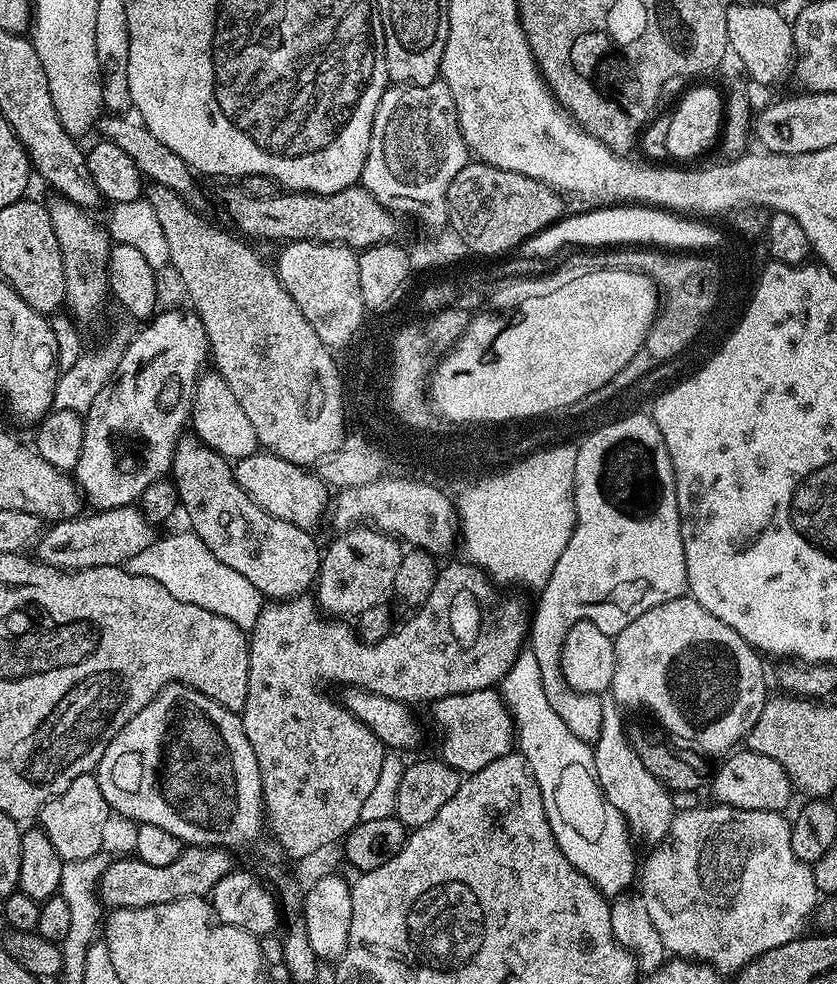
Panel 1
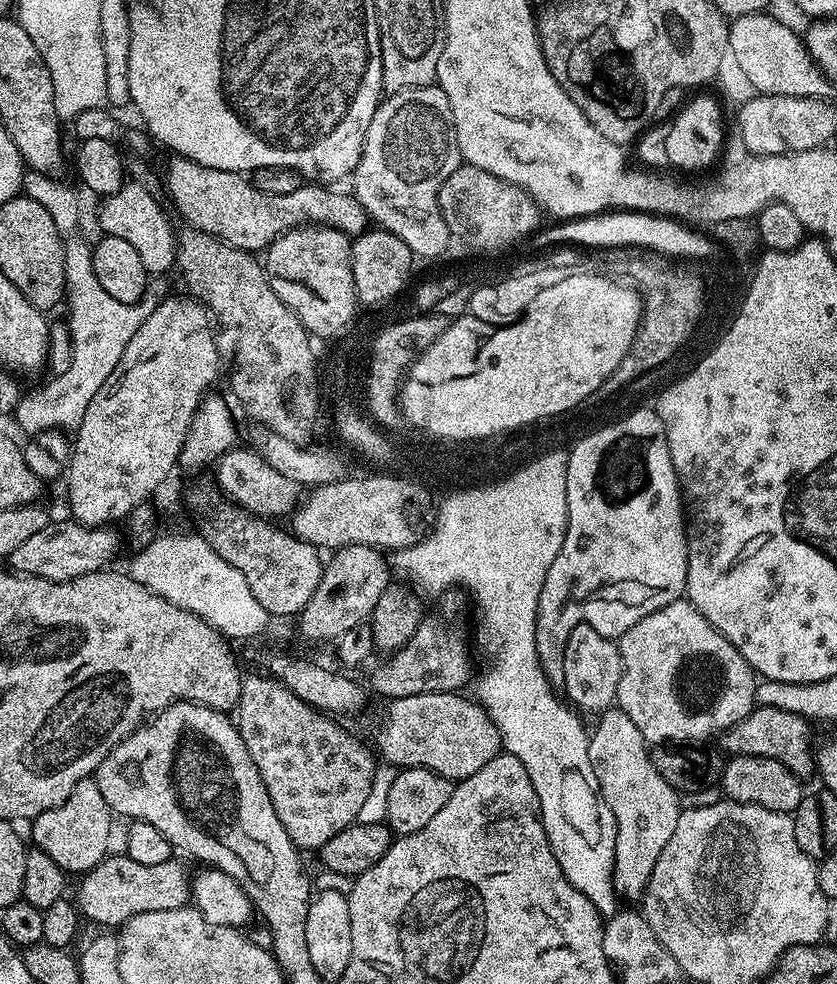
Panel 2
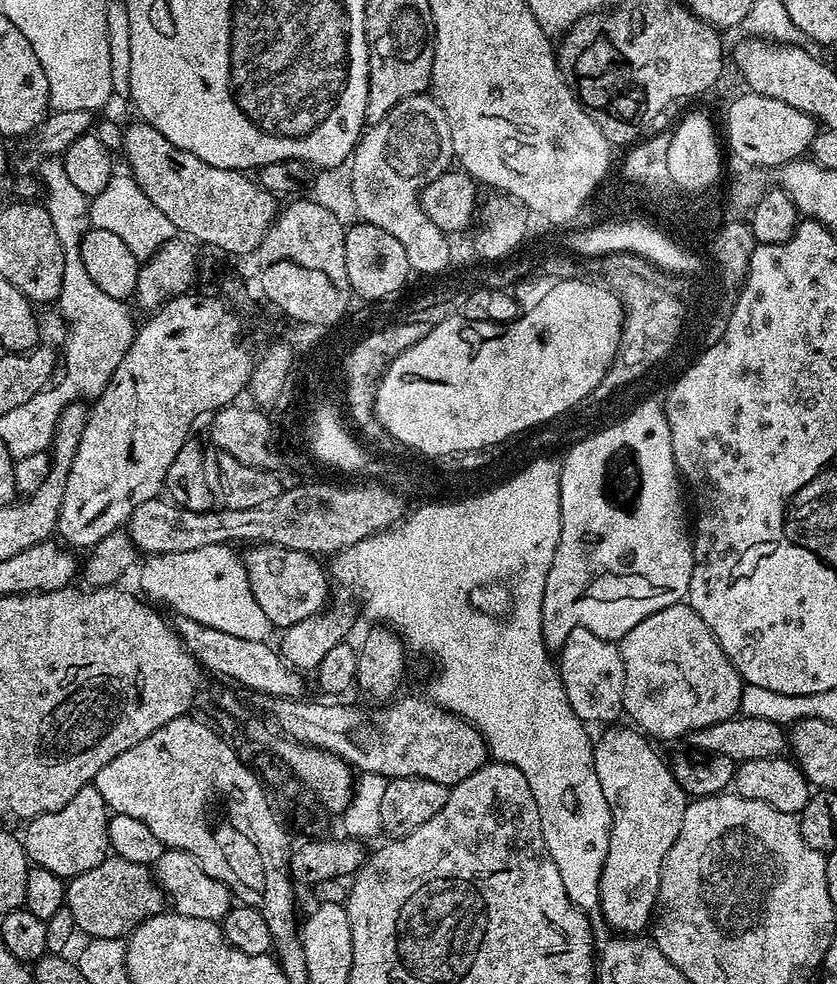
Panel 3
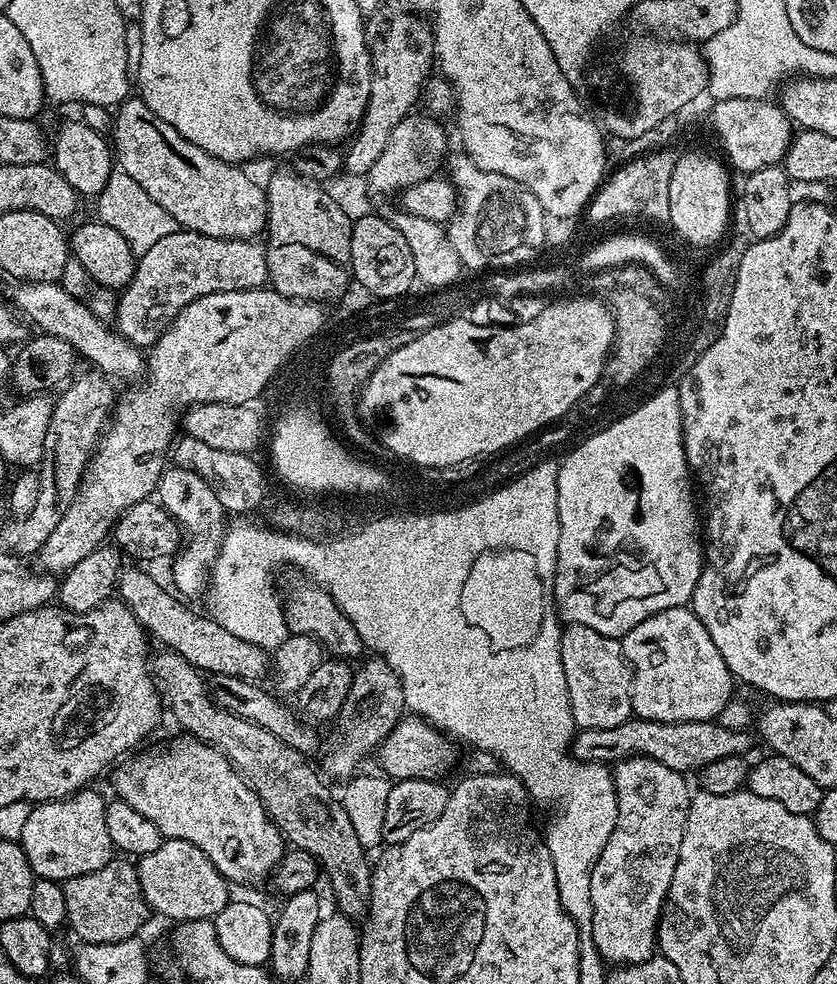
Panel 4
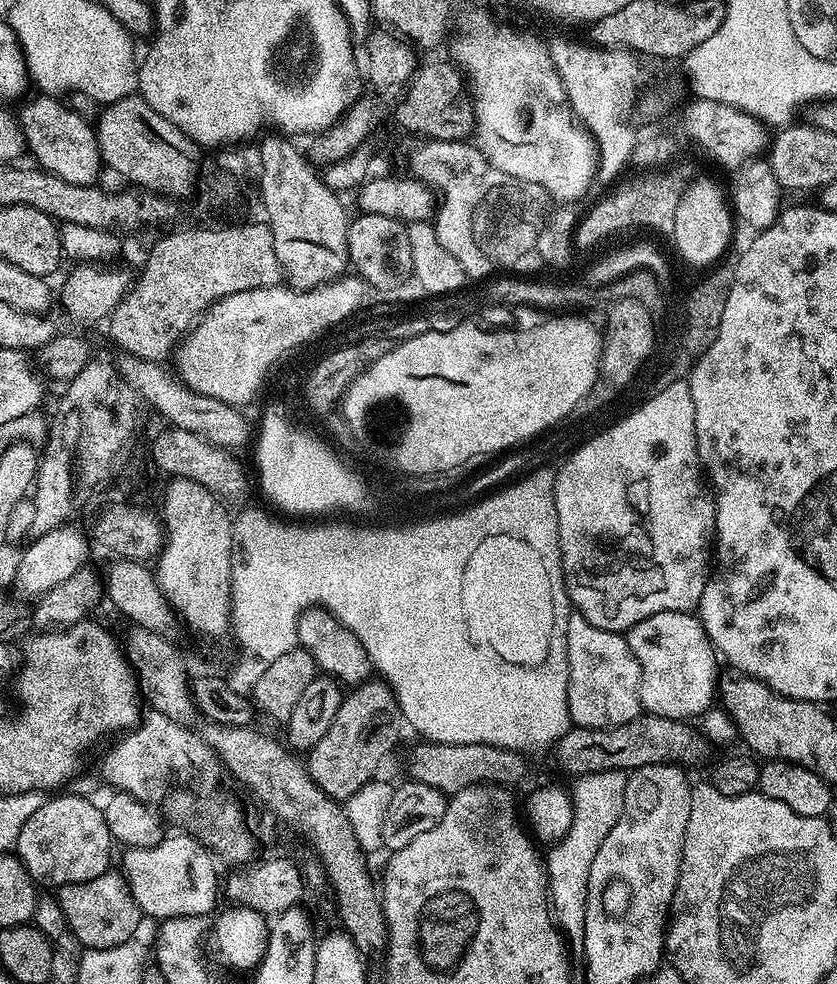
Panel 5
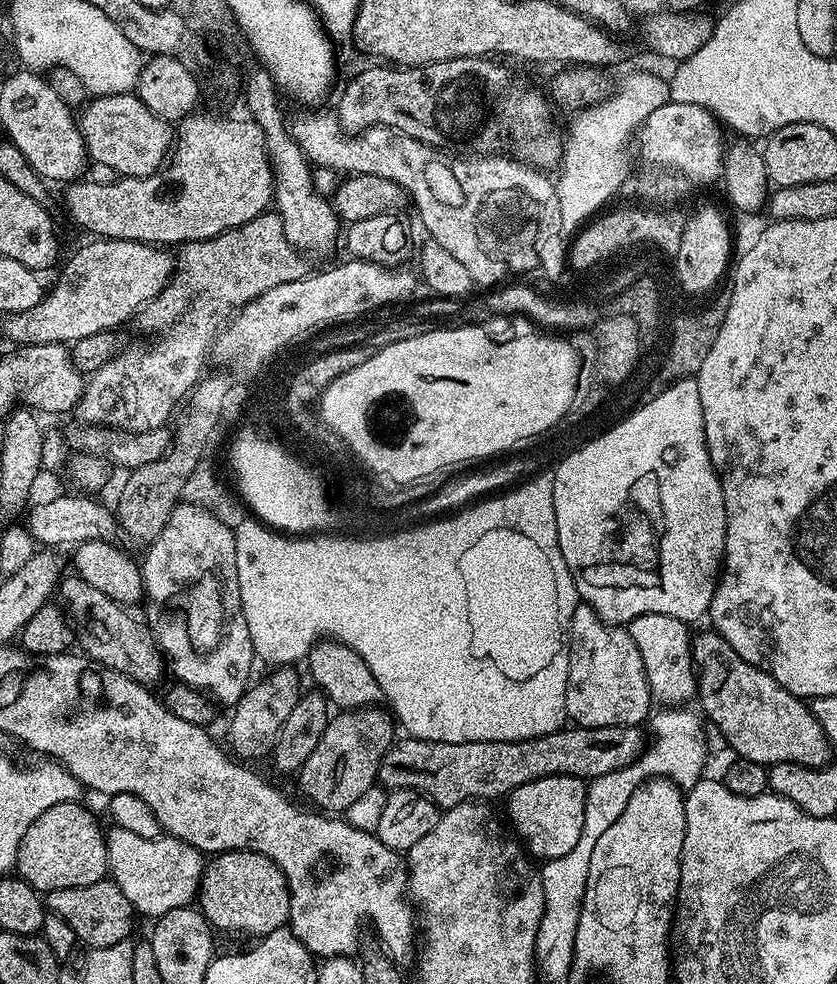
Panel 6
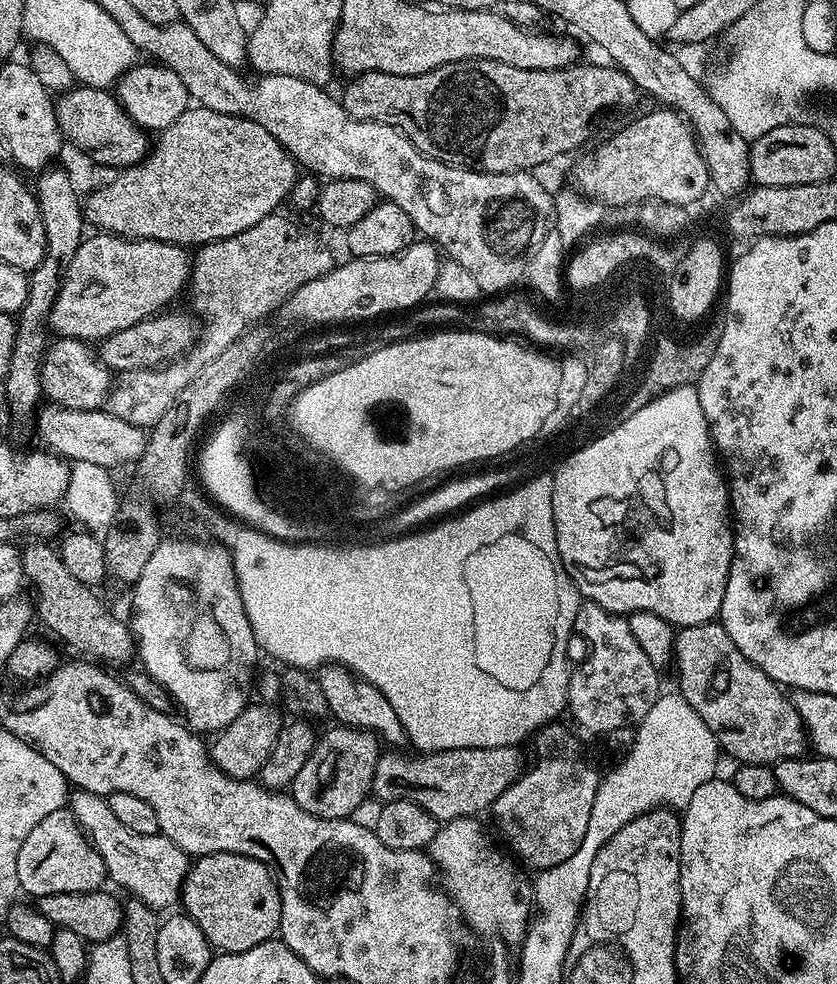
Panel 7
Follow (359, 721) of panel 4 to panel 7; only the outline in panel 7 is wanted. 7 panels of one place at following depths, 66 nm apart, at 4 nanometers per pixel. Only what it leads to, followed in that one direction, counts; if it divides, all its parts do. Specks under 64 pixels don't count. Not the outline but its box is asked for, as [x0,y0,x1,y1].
[290,726,382,820]

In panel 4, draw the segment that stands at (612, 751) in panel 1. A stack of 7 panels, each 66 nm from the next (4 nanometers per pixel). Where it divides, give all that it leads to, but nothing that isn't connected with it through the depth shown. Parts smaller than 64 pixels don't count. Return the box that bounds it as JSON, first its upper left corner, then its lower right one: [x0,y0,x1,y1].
[590,756,693,966]

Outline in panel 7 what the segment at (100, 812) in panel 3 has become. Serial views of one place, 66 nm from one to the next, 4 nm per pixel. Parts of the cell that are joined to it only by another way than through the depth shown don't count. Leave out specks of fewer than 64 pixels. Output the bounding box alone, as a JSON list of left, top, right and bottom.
[17,807,106,898]

